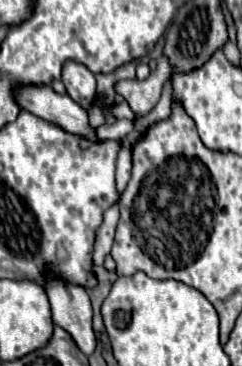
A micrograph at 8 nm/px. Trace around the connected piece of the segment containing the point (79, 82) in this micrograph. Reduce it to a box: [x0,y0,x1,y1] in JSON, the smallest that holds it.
[61,59,97,109]

